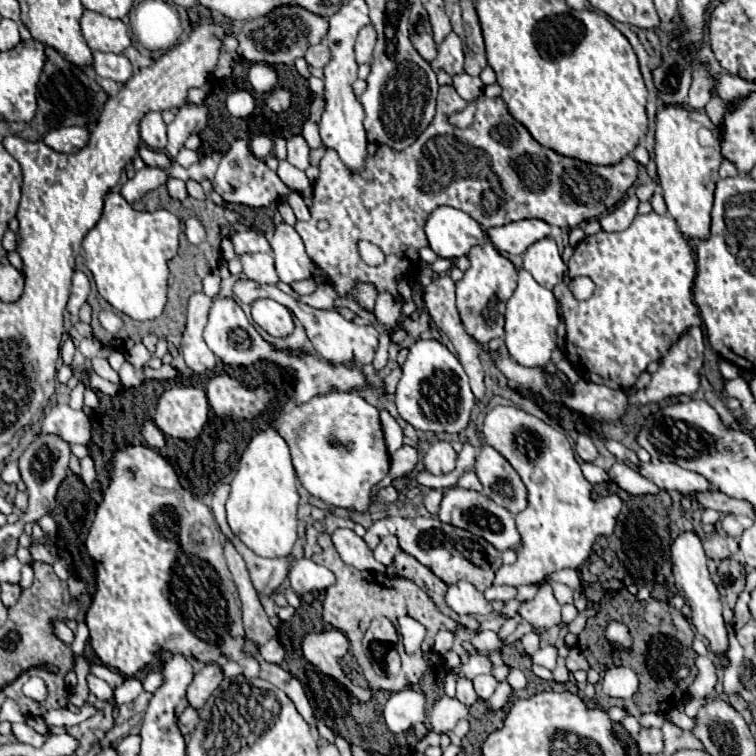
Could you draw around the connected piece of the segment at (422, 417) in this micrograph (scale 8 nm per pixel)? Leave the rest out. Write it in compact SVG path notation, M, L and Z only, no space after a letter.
M420 338L410 344L408 358L402 364L402 378L396 388L396 406L400 416L416 430L458 434L468 426L474 394L462 364L446 344L434 338Z

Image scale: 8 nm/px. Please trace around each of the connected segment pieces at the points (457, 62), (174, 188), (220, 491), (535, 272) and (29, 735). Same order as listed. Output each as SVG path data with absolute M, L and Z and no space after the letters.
M450 32L450 36L446 36L446 40L438 46L438 56L432 62L432 68L444 70L450 76L454 76L454 74L462 72L462 64L464 64L462 40L454 32Z
M170 178L170 180L168 180L168 192L170 192L170 196L176 198L176 200L184 200L184 198L188 198L186 184L184 184L182 180L178 180L178 178Z
M220 484L212 496L212 512L214 512L214 518L216 522L220 524L222 532L226 538L234 538L234 532L230 530L228 522L226 522L226 510L224 510L224 504L228 500L228 494L230 494L230 486L228 484Z
M552 238L534 242L524 254L524 268L534 276L538 284L546 288L554 288L558 282L562 282L564 262L556 242Z
M26 722L12 724L12 734L16 736L18 742L30 744L30 746L42 746L46 742L46 736L40 736L38 732L34 732Z

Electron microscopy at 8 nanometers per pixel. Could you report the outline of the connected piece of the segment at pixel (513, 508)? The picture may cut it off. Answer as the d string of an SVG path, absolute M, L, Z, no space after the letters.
M482 446L474 470L484 486L484 494L490 496L490 500L494 500L498 506L510 510L512 514L526 508L528 492L524 482L508 460L492 446Z

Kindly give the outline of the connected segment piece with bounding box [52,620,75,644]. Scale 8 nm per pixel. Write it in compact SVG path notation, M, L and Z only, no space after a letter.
M60 620L60 622L54 622L52 624L52 630L54 630L54 634L62 640L62 642L66 642L66 644L72 644L74 642L74 632Z

